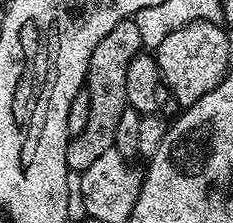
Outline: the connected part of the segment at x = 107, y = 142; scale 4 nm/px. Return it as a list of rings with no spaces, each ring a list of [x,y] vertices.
[[[133,19],[120,21],[104,36],[104,41],[100,41],[100,45],[92,49],[90,68],[84,84],[84,90],[90,98],[88,125],[84,125],[82,132],[73,136],[66,146],[66,166],[71,172],[86,171],[88,165],[94,164],[103,153],[112,150],[116,137],[116,125],[119,125],[120,115],[128,106],[126,101],[128,65],[132,63],[132,57],[136,57],[142,50],[140,29],[136,29]]]

